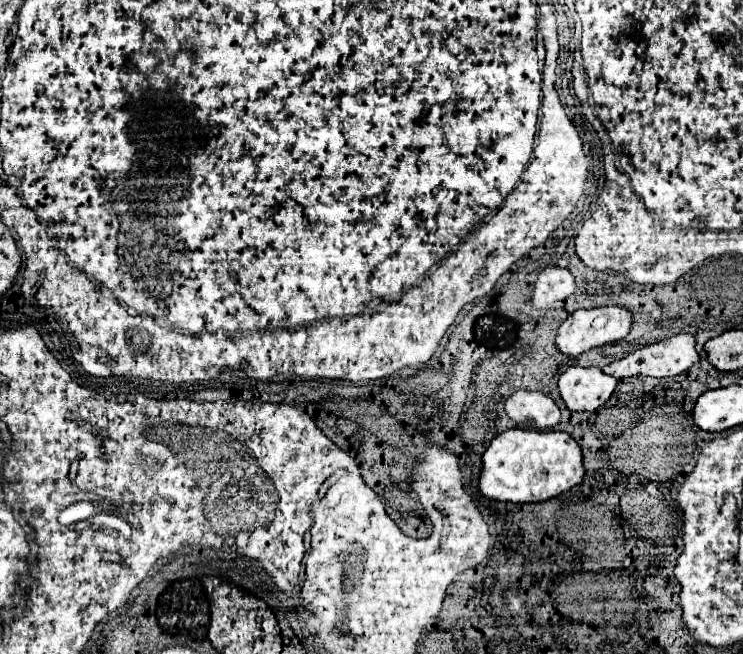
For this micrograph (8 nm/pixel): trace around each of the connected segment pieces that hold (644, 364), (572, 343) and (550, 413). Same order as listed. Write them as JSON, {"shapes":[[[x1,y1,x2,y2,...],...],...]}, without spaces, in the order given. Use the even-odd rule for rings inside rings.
{"shapes":[[[678,333,672,335,670,339,664,339,660,343,654,343,650,347,642,347,636,349,634,353,626,355,624,359,618,359,610,365,604,367,604,373,622,379,622,377,634,377,634,375,650,375,650,377,670,377,670,375,678,375,684,373,686,369,690,369,692,365,696,365,700,361,700,355,696,351,696,337,692,333]],[[598,307,598,309,578,309,562,321,556,333,556,349,568,357,578,357,584,351,590,351,594,347,602,347,606,343,616,343,624,339,630,331,632,315,624,307]],[[516,391,510,395,504,403,506,413,516,423,536,429,536,431,548,431,558,425,560,421,560,409,554,403,552,397,540,393,540,391]]]}

